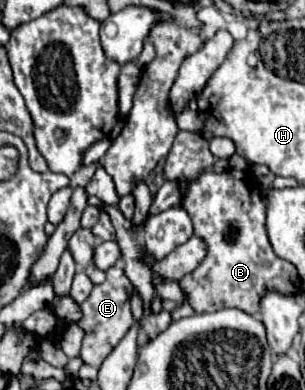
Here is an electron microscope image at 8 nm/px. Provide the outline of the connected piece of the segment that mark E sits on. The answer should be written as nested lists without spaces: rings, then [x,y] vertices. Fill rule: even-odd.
[[[113,265],[107,269],[107,279],[91,289],[91,295],[79,305],[83,317],[77,321],[77,325],[83,329],[83,345],[81,345],[81,359],[87,365],[99,367],[103,359],[113,351],[113,347],[123,339],[123,335],[129,331],[131,323],[135,321],[131,315],[129,299],[131,299],[131,281],[127,279],[121,265]]]

